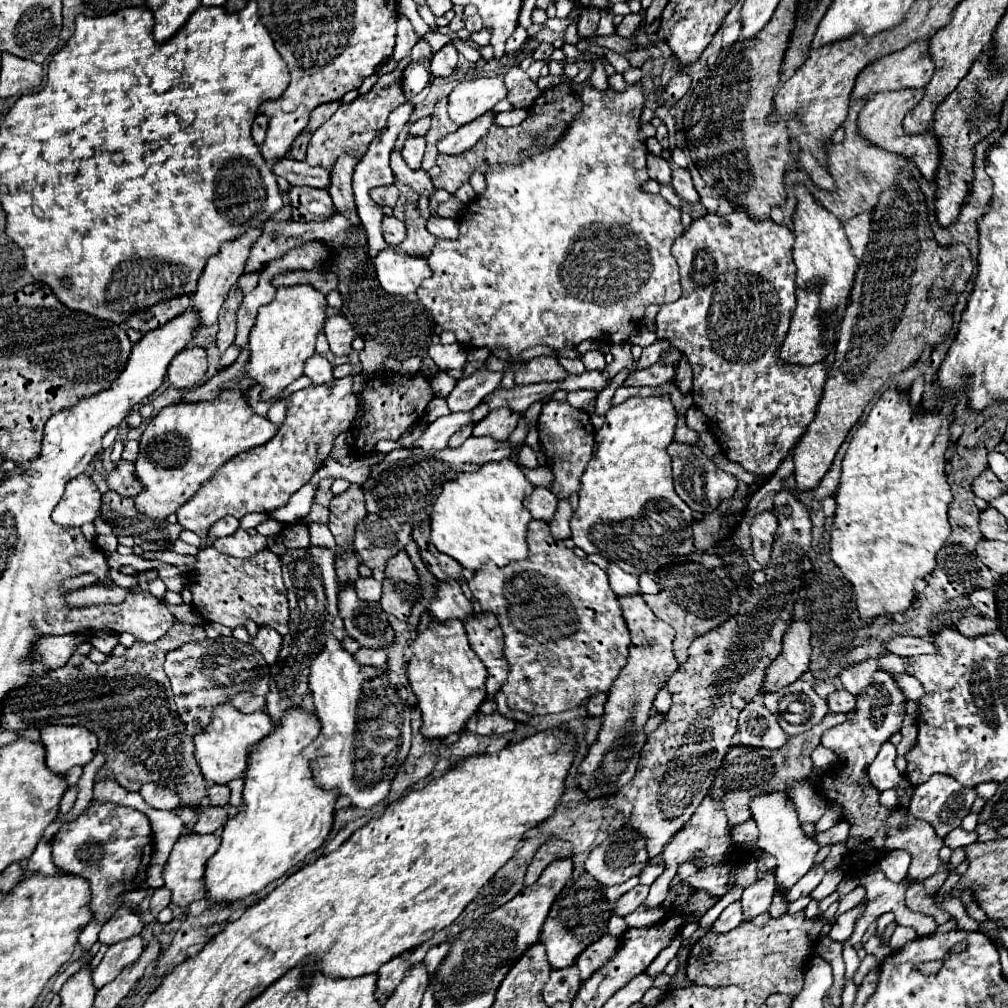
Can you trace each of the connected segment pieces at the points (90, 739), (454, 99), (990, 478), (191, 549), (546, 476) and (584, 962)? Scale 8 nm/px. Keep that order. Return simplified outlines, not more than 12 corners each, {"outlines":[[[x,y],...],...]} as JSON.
{"outlines":[[[77,726],[41,730],[45,764],[55,774],[85,766],[97,738]],[[501,78],[459,82],[449,118],[469,124],[507,98]],[[985,470],[973,482],[973,492],[991,502],[999,498],[1005,484]],[[177,539],[170,550],[181,555],[195,556],[199,548]],[[523,468],[523,474],[534,486],[549,488],[553,481],[550,468]],[[601,936],[575,962],[591,978],[619,950],[621,942]]]}

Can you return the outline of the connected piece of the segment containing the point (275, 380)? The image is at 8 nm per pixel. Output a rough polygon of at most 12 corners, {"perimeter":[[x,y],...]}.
{"perimeter":[[281,286],[249,334],[245,370],[275,400],[325,322],[313,286]]}

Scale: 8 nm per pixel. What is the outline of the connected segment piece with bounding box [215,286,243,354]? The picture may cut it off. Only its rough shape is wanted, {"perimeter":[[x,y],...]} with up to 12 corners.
{"perimeter":[[231,288],[219,310],[217,348],[223,354],[235,340],[235,310],[243,300]]}

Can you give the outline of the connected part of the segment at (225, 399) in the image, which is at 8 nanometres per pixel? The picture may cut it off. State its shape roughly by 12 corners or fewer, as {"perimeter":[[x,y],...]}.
{"perimeter":[[243,390],[169,404],[139,440],[133,498],[165,520],[275,436]]}

